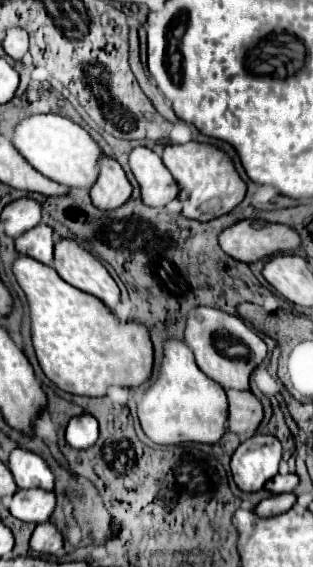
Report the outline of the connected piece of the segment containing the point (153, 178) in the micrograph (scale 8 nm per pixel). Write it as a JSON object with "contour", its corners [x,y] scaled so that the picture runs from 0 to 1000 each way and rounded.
{"contour":[[[428,261],[415,268],[415,296],[447,325],[454,353],[473,363],[518,367],[569,349],[569,325],[556,321],[556,310],[530,300],[518,279],[479,261]]]}

